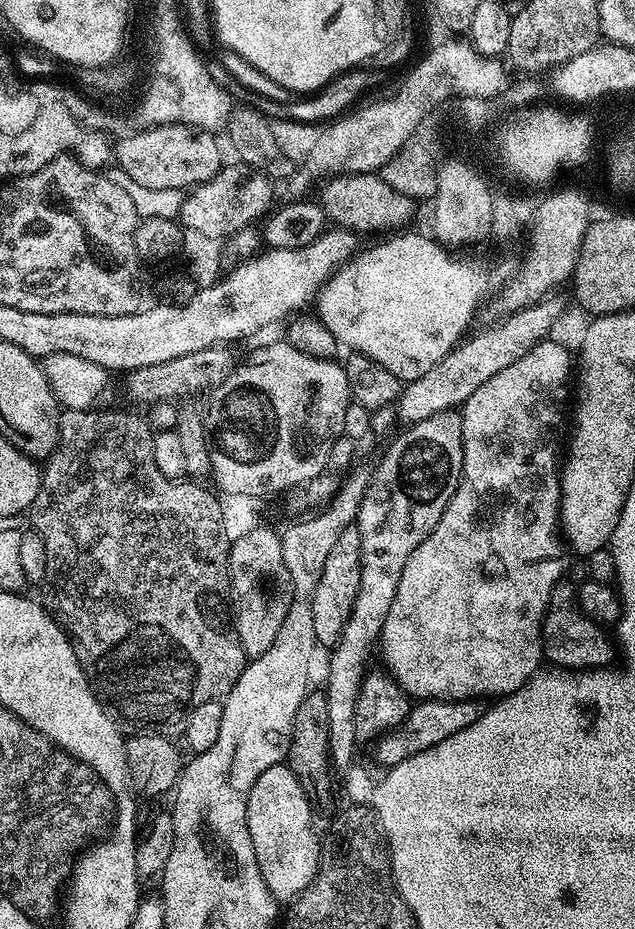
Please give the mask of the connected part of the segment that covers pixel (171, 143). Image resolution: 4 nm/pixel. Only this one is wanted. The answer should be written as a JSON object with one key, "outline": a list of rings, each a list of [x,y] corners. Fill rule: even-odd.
{"outline":[[[166,124],[144,131],[135,131],[129,135],[115,145],[115,163],[124,173],[129,174],[134,182],[140,183],[143,187],[149,187],[150,190],[190,190],[211,180],[220,172],[224,164],[220,148],[215,140],[217,137],[209,131],[197,130],[183,124]]]}

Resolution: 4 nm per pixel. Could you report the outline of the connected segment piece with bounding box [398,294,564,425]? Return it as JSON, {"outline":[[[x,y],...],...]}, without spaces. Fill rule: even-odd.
{"outline":[[[549,294],[527,308],[517,308],[501,324],[484,328],[477,336],[469,335],[461,339],[446,354],[446,358],[438,362],[438,366],[426,370],[422,378],[407,381],[398,401],[399,419],[405,425],[417,424],[434,418],[434,414],[459,409],[470,398],[470,394],[474,394],[474,390],[482,386],[482,382],[494,378],[498,370],[506,370],[510,362],[518,362],[522,354],[529,352],[540,341],[549,339],[553,335],[552,327],[559,322],[560,315],[564,312],[564,300],[556,295],[560,294]]]}

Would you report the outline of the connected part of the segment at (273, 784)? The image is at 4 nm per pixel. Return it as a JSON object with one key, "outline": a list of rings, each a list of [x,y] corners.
{"outline":[[[287,763],[270,766],[270,770],[266,770],[266,774],[258,778],[258,782],[254,782],[254,790],[250,790],[246,810],[250,842],[254,842],[254,858],[258,858],[258,870],[262,870],[262,882],[266,882],[270,894],[275,896],[277,901],[288,902],[300,896],[302,890],[310,886],[320,865],[322,840],[319,835],[316,837],[316,832],[312,829],[312,807],[314,807],[313,801],[306,795],[298,778],[294,778]]]}

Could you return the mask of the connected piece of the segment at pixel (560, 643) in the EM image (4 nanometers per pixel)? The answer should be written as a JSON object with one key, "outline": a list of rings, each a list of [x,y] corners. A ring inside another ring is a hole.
{"outline":[[[555,585],[548,612],[544,615],[544,660],[560,670],[607,669],[611,665],[608,663],[618,656],[613,637],[611,640],[604,633],[607,631],[580,609],[579,603],[568,604],[568,600],[578,600],[578,596],[568,596],[568,588],[557,588]]]}

